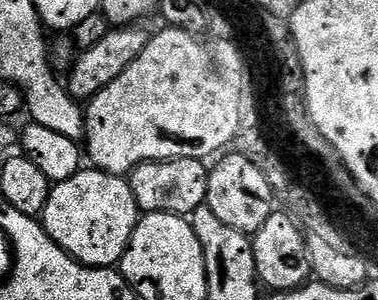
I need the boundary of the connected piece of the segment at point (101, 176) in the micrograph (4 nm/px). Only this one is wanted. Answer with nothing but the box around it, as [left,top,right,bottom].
[39,169,139,267]

